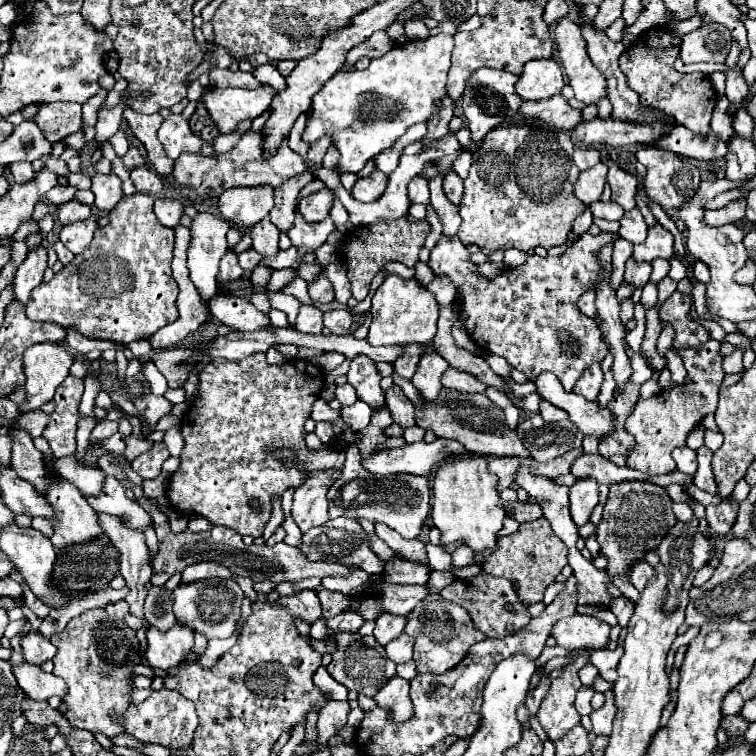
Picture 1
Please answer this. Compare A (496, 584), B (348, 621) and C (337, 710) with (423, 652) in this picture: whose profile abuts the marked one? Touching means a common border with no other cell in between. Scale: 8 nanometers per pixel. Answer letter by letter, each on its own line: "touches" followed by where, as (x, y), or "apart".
A: touches (472, 621)
B: apart
C: apart

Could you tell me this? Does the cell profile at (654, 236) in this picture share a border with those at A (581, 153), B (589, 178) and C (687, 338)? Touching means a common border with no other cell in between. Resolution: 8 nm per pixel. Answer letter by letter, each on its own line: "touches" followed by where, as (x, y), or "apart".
A: apart
B: apart
C: apart

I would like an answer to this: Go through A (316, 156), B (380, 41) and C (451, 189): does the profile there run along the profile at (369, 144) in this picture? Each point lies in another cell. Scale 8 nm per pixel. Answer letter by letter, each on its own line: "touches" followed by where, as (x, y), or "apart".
A: touches (321, 137)
B: touches (384, 53)
C: apart

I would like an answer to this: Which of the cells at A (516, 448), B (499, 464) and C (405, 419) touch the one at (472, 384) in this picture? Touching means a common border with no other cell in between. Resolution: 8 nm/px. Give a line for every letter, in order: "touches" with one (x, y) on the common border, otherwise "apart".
A: touches (463, 392)
B: apart
C: apart

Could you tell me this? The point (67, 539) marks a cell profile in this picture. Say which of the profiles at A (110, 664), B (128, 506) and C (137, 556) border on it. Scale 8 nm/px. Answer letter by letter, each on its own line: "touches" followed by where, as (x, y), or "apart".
A: apart
B: touches (91, 505)
C: touches (101, 525)

